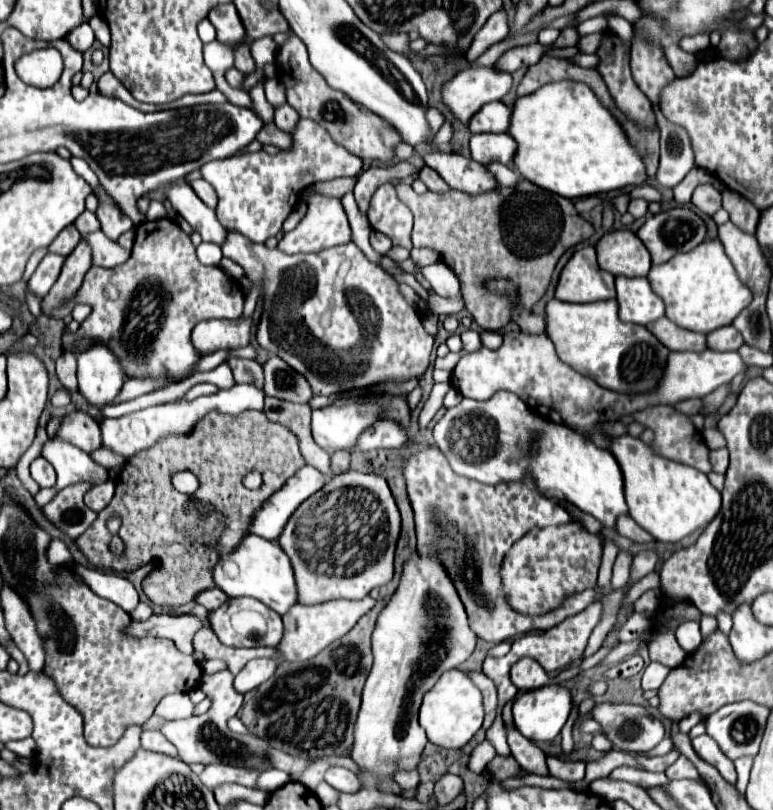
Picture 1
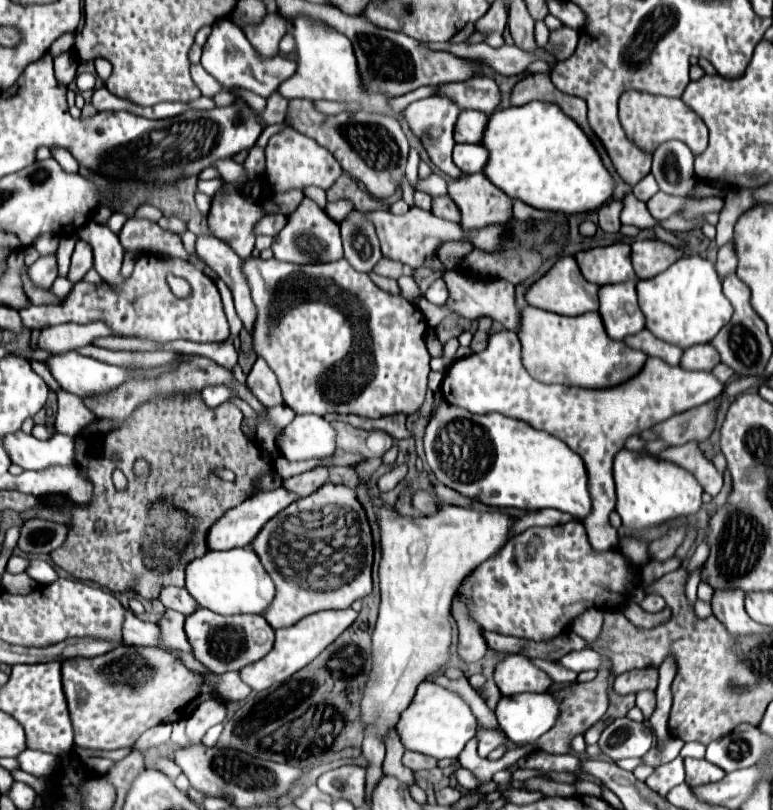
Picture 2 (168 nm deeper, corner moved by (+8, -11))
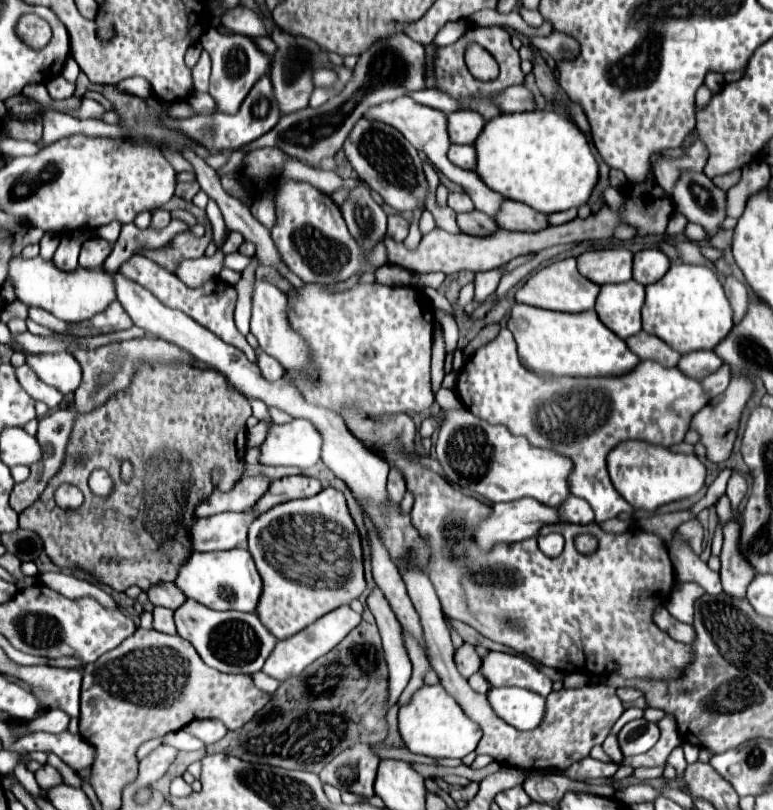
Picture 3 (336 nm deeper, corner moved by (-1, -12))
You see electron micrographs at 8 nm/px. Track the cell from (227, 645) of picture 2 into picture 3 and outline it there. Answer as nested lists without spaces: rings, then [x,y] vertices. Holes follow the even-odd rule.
[[[185,601],[175,611],[177,633],[191,641],[201,659],[223,673],[257,673],[261,671],[265,659],[273,651],[277,639],[261,625],[255,613],[241,611],[213,611],[197,601]]]

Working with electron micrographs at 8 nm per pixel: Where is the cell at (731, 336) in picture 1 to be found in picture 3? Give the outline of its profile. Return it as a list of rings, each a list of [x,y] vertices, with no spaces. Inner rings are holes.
[[[693,351],[679,359],[679,371],[691,379],[705,379],[707,375],[715,373],[723,361],[715,355],[715,351]]]

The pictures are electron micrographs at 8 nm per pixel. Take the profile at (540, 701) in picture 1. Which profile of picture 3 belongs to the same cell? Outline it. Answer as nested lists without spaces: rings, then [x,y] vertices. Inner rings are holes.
[[[491,687],[487,699],[495,713],[519,731],[535,729],[545,713],[545,699],[519,687]]]

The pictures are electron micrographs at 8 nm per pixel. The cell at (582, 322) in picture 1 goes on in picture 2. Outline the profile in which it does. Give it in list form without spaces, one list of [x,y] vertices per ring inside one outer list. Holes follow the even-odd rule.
[[[526,306],[522,310],[522,362],[530,376],[544,384],[564,384],[578,388],[614,388],[634,378],[646,364],[648,356],[626,346],[622,340],[612,340],[598,312],[586,312],[574,318]]]

